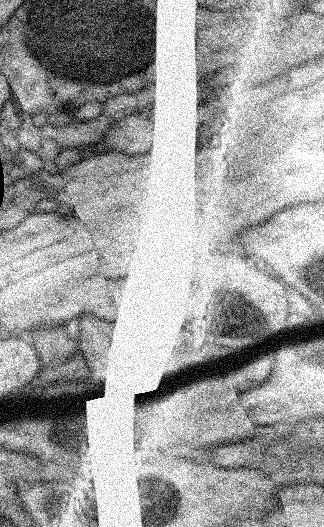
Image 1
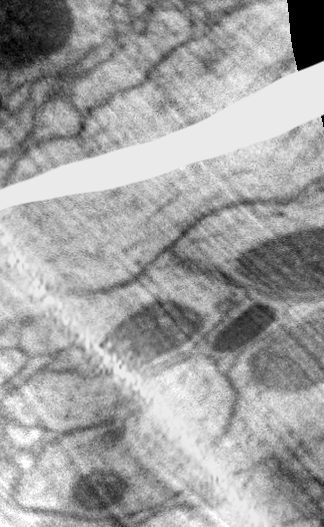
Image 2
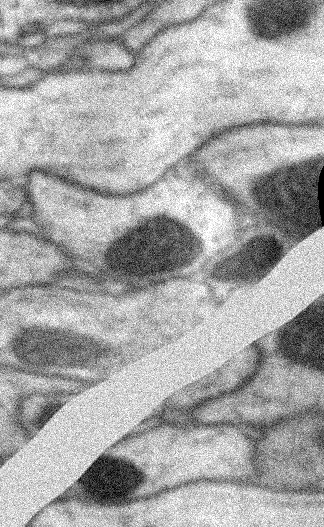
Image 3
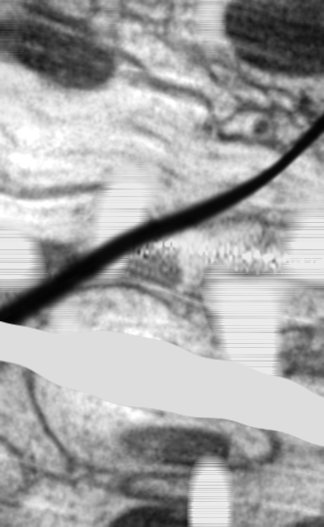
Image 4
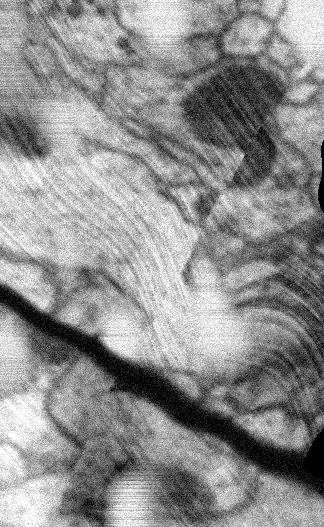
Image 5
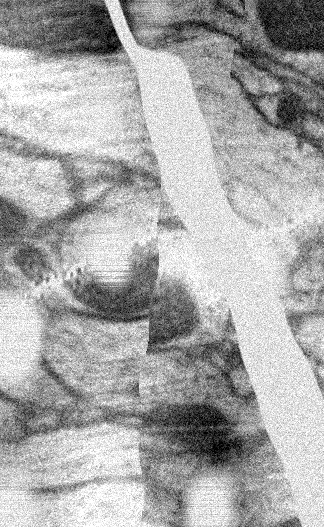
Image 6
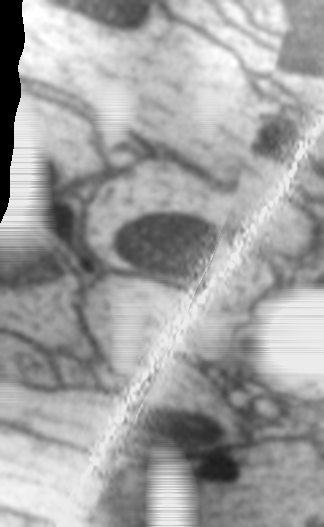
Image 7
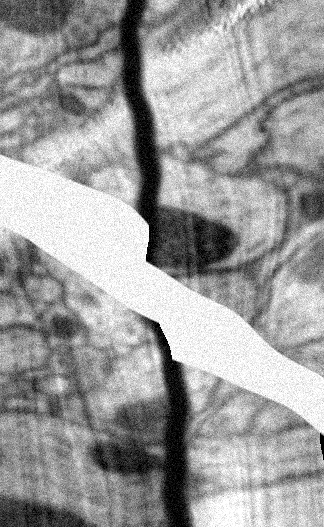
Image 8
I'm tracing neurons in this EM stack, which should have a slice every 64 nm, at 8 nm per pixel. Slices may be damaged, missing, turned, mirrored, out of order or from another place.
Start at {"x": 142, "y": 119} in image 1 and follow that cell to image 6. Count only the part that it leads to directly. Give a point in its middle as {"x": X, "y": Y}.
{"x": 285, "y": 111}

